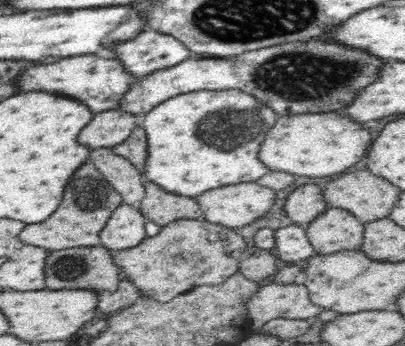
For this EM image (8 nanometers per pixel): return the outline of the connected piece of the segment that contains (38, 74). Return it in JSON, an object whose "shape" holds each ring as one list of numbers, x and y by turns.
{"shape":[[81,55,81,57,61,59,49,65,33,65,19,77,19,85,23,91,41,89,41,91,59,93,59,95,71,95,73,99,79,99,81,103,85,103,93,113,101,113,101,111,117,109,125,95,131,91,131,87,137,85,139,80,139,77,127,72,125,65,118,59]]}

